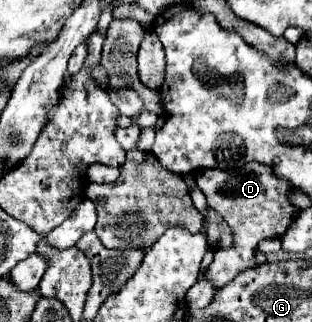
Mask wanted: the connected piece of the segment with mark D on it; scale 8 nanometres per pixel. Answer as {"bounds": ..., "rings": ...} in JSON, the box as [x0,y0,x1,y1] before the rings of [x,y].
{"bounds":[196,163,296,289],"rings":[[[246,163],[244,167],[222,171],[222,169],[200,169],[196,173],[196,183],[206,195],[208,207],[218,211],[224,221],[230,225],[236,245],[230,251],[214,251],[214,261],[210,263],[208,277],[210,283],[220,289],[224,283],[234,279],[240,271],[254,267],[254,251],[262,239],[280,237],[288,229],[296,207],[286,199],[292,187],[286,181],[280,181],[270,167],[260,163]]]}

